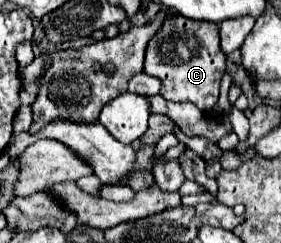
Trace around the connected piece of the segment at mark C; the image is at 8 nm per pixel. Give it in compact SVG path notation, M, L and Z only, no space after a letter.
M166 16L160 34L148 42L144 72L162 82L162 98L172 102L192 102L204 118L212 118L212 108L218 102L220 78L226 72L226 54L220 48L218 26L210 22L188 22L188 18L180 16Z

